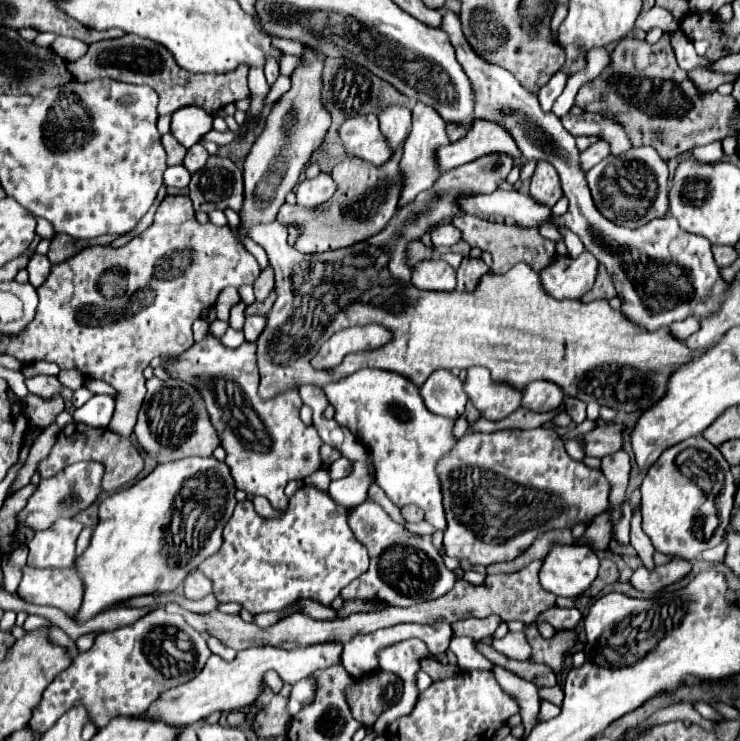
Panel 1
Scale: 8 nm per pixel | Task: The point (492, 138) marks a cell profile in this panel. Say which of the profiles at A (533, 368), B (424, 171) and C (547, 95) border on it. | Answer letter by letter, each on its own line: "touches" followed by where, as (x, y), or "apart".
A: touches (480, 157)
B: touches (436, 156)
C: apart

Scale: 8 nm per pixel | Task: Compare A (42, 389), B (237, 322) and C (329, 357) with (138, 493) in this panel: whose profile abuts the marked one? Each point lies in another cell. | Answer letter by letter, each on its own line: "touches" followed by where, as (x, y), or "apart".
A: apart
B: apart
C: apart

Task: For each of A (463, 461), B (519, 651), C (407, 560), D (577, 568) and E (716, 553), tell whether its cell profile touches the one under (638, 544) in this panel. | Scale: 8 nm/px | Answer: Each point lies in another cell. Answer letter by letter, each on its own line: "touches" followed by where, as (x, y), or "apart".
A: touches (629, 526)
B: apart
C: apart
D: apart
E: apart

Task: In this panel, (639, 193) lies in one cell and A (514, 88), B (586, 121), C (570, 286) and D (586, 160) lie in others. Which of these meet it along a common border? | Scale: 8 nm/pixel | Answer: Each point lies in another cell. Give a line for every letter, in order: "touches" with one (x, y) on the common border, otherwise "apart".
A: touches (609, 219)
B: touches (621, 153)
C: apart
D: touches (598, 163)

